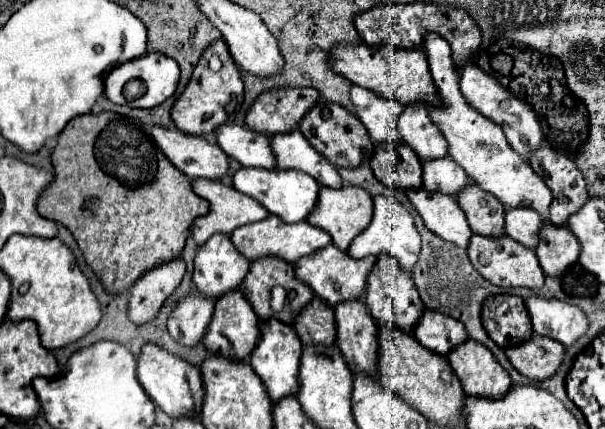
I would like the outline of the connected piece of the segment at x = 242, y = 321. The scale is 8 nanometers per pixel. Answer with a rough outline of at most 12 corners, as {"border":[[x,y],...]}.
{"border":[[242,291],[216,301],[206,349],[246,359],[260,337]]}

